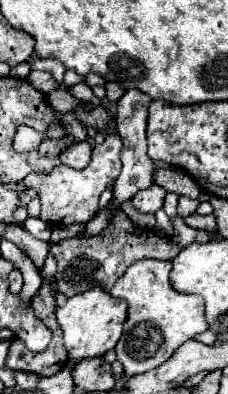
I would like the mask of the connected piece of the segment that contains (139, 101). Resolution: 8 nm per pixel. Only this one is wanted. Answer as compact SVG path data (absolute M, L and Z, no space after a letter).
M129 88L123 98L119 98L117 102L117 114L115 114L115 122L117 122L117 130L123 138L123 170L119 174L119 178L113 182L113 202L109 202L105 208L101 208L95 218L91 218L83 232L77 234L77 238L89 238L91 234L99 234L99 230L103 230L103 226L107 226L107 222L111 220L111 214L115 214L115 210L121 210L121 204L131 200L133 194L137 190L143 190L147 186L153 186L153 174L155 174L155 164L151 158L147 158L147 106L151 102L151 96L139 92L137 88Z

